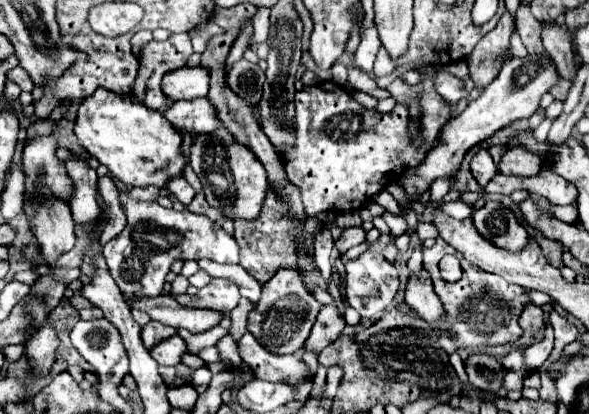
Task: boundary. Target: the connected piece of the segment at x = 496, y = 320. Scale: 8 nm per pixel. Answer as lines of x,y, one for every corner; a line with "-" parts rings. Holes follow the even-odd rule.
438,237
438,239
436,239
436,245
434,245
434,247
430,247
430,248
423,247
422,248
423,267
430,274
431,280
433,282
434,291
438,295
438,297
440,297
440,301
442,301
442,303
444,303
444,307
446,307
446,311
448,311
448,323
446,323
446,329
450,329
450,331
448,331
448,333
450,333
450,337
452,337
452,339
454,339
454,341
456,341
456,347
458,347
458,349
468,349
468,347
474,347
474,345
480,345
480,343
486,343
486,345
496,345
496,343
508,343
508,341
514,341
514,339
516,339
516,337
520,337
520,335
522,335
522,329
520,329
520,325
518,325
518,315
520,315
520,311
522,311
522,305
524,305
524,303
528,303
528,297
526,297
526,293
524,293
524,289
522,289
522,287
518,287
518,285
512,285
512,283
506,283
506,281
504,281
504,279
502,279
502,277
498,277
498,275
490,275
490,273
486,273
486,271
480,271
480,269
478,269
478,267
474,267
474,265
470,265
470,263
468,263
468,261
466,261
466,259
464,259
464,257
462,257
462,255
460,255
460,253
456,253
456,255
458,255
458,257
460,257
460,265
462,265
462,279
460,279
460,281
456,281
456,283
448,283
448,281
444,281
444,279
442,279
442,277
440,275
440,269
438,266
442,257
444,257
444,255
448,255
448,253
456,253
456,249
454,249
454,247
450,247
450,245
448,245
448,243
446,243
446,241
442,241
442,239
440,239
440,237
-
484,325
492,325
492,331
476,331
476,329
478,329
478,327
480,327
480,329
484,329

